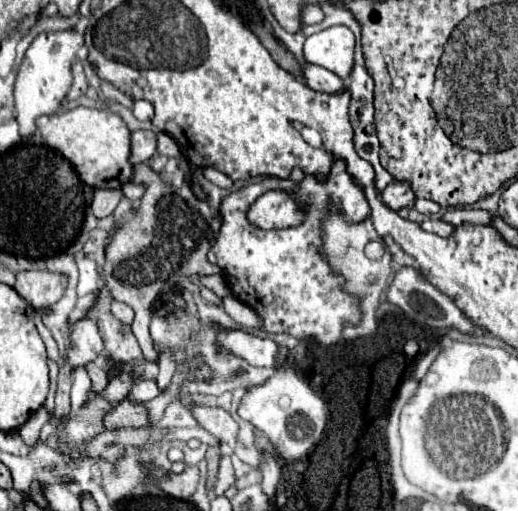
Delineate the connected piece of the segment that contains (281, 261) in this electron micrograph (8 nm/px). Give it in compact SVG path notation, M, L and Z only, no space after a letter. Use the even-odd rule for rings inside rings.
M342 161L334 165L334 173L330 173L330 181L326 181L326 185L318 185L318 181L310 181L310 177L306 177L306 181L294 187L292 181L278 181L278 177L266 177L222 199L222 225L218 239L210 249L210 261L212 265L218 265L224 271L224 279L232 295L256 311L262 321L260 331L286 333L294 339L314 339L318 343L324 343L328 335L340 335L346 323L360 323L360 299L344 291L344 277L332 273L330 263L320 253L320 221L330 205L336 207L348 223L360 223L370 213L368 201L366 197L362 197L362 189L358 189L358 185L354 185L354 181L346 177L346 165L342 165ZM272 189L302 191L302 201L310 205L310 211L306 213L306 221L300 227L264 231L246 219L250 205L262 193Z

